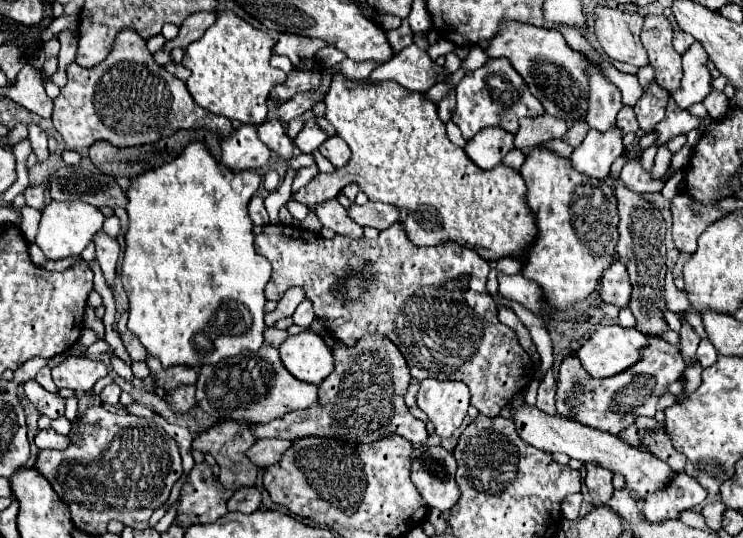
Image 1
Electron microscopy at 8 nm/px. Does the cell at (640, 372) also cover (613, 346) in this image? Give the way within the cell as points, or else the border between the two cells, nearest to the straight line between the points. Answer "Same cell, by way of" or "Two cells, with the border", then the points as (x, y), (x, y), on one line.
Two cells, with the border (606, 378), (618, 375), (625, 371), (625, 369), (629, 369), (630, 366), (638, 363), (642, 359), (642, 350), (648, 344), (648, 341)

